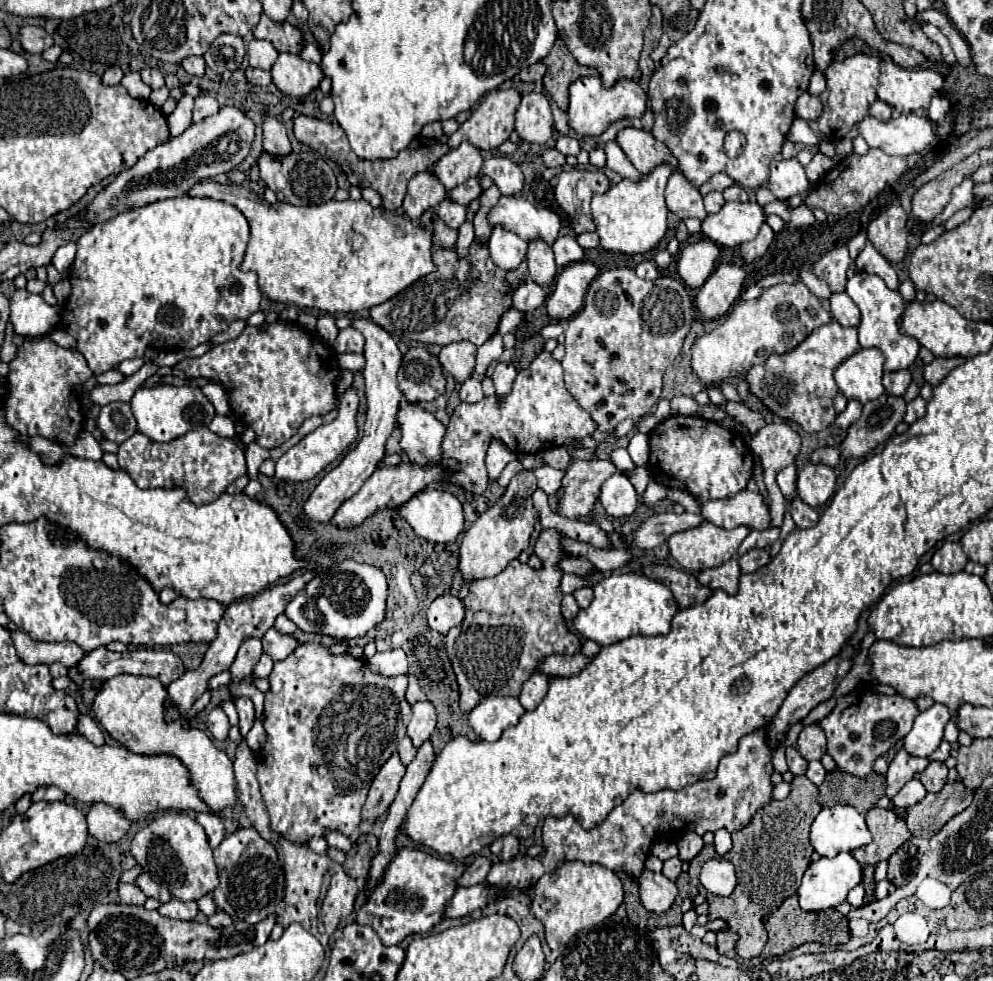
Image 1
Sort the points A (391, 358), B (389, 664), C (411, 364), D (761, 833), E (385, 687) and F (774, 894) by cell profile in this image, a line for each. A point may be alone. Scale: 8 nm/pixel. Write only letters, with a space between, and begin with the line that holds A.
A
B
C
D F
E

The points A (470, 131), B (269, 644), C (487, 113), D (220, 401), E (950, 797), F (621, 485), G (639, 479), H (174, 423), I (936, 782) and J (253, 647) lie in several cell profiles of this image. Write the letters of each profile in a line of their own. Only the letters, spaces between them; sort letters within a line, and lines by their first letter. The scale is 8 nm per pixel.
A C
B
D
E
F
G
H
I
J

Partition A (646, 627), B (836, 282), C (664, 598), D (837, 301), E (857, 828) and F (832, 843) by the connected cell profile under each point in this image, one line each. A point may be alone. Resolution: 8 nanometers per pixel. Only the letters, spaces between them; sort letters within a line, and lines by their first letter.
A C
B
D
E F

